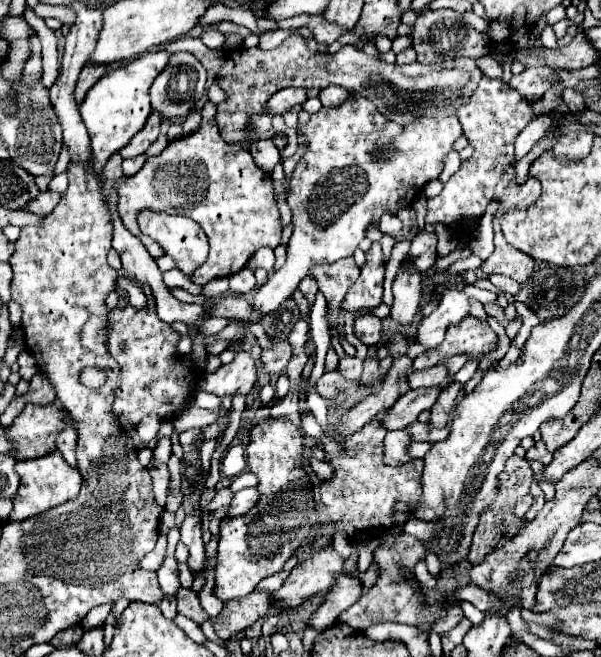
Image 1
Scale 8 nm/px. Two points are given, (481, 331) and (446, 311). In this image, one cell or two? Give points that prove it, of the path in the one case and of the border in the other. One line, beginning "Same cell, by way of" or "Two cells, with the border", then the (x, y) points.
Two cells, with the border (429, 349), (433, 349), (443, 342), (449, 326), (459, 324), (463, 318), (470, 315)

